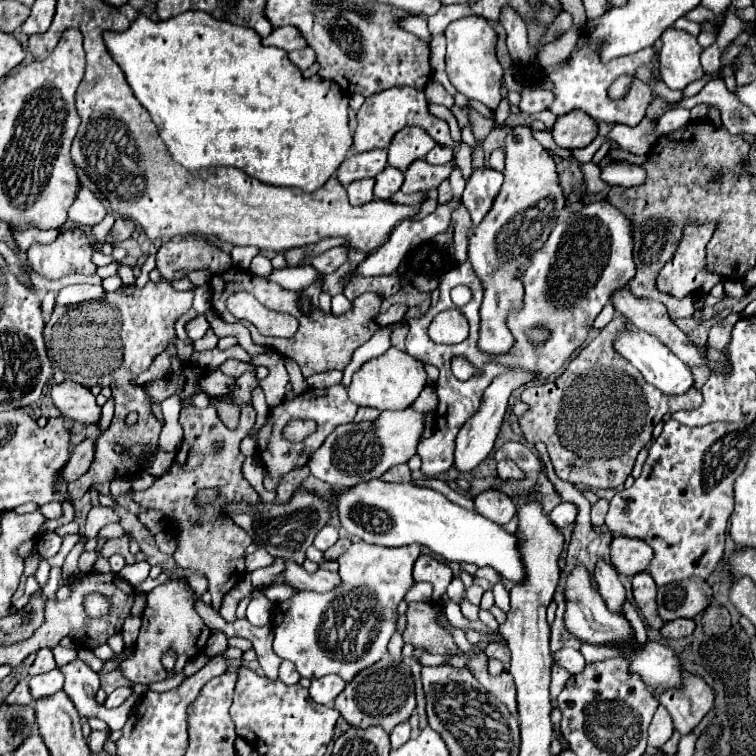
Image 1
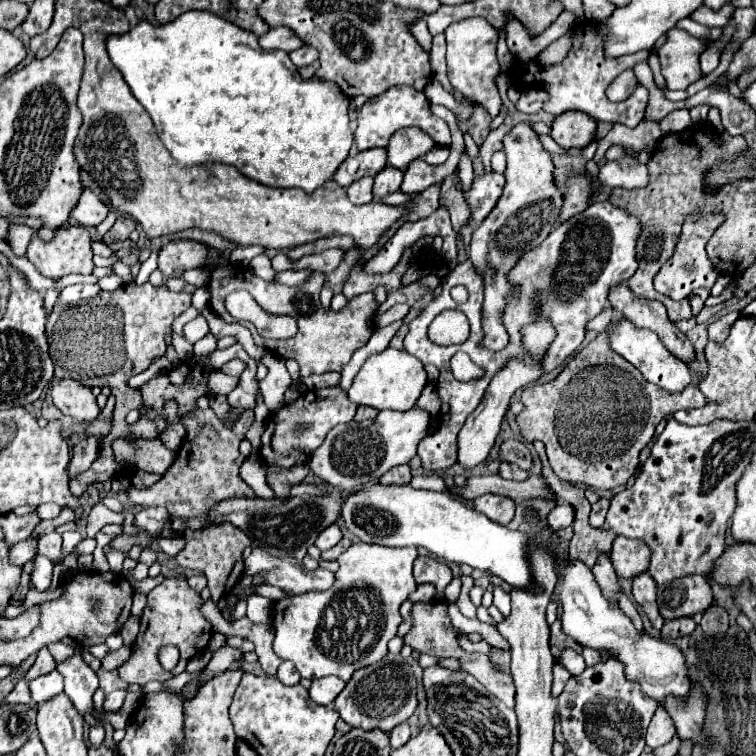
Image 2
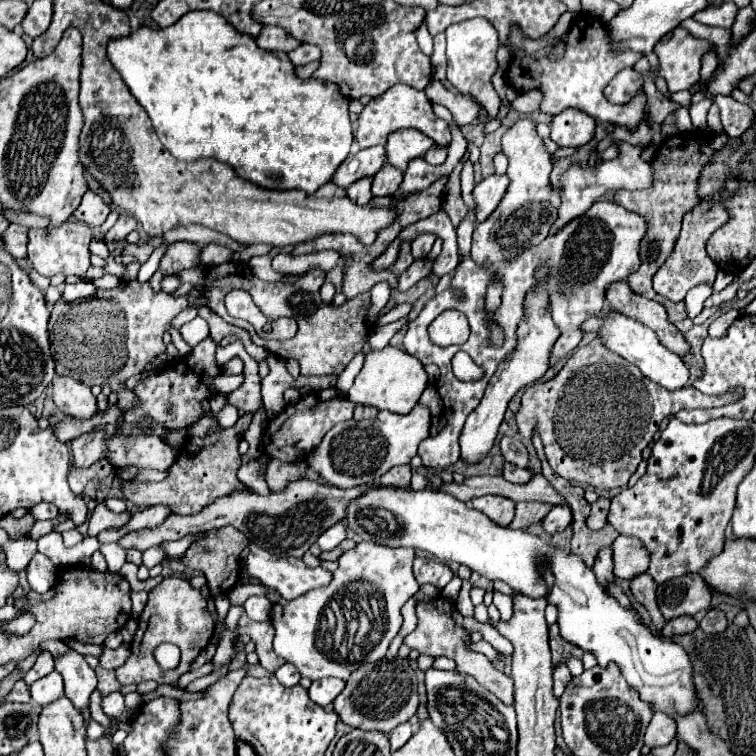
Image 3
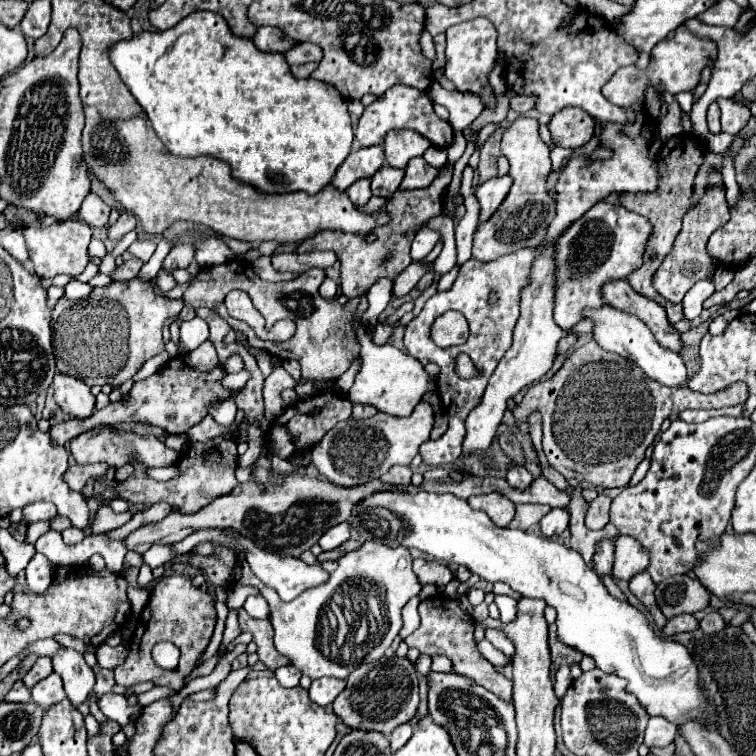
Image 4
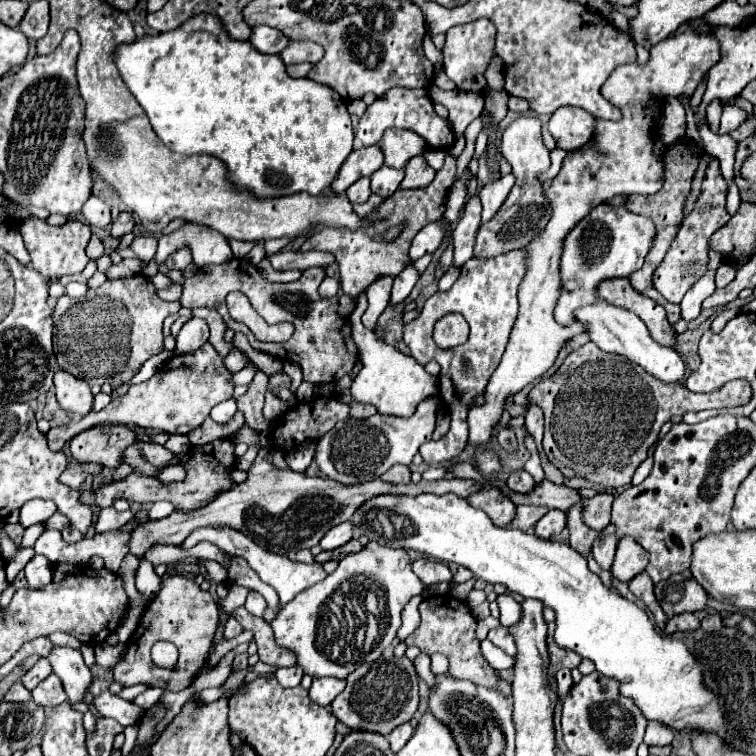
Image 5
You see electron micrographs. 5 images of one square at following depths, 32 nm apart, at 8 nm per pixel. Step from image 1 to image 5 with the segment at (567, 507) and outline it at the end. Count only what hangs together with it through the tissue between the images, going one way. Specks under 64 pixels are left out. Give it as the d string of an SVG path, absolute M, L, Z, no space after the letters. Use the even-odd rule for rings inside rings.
M548 510L548 514L544 514L536 522L534 534L542 536L544 540L550 540L550 538L558 536L564 528L566 528L566 514L560 512L560 510Z

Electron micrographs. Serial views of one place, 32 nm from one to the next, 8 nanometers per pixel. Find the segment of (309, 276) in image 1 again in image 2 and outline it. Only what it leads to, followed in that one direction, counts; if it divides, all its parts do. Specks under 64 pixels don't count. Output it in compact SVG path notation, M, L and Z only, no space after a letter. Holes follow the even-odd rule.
M300 270L300 272L282 272L278 274L278 282L286 284L286 286L298 286L300 280L304 280L306 276L310 276L310 270Z

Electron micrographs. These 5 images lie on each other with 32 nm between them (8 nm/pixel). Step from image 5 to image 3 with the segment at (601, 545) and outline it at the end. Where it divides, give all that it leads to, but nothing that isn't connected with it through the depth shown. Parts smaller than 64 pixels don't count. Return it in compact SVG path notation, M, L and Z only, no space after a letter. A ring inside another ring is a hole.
M602 548L594 562L594 574L600 580L600 584L606 588L606 582L612 580L612 548Z

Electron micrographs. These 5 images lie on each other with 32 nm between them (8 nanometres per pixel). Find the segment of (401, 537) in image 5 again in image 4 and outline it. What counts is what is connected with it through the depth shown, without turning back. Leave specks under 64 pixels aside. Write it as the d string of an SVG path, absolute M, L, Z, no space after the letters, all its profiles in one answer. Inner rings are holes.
M376 492L374 496L368 496L366 500L354 506L352 518L348 522L356 532L360 532L368 540L376 540L390 548L416 548L420 552L430 554L436 560L462 564L488 582L504 582L524 598L542 598L548 606L556 608L558 612L558 640L582 652L584 656L590 656L596 662L596 668L600 668L602 672L618 674L620 678L624 678L626 692L638 698L640 706L644 706L648 716L662 716L676 726L682 726L688 720L698 720L704 726L718 724L718 712L698 686L698 668L684 644L654 634L646 616L630 602L614 598L602 584L600 576L582 560L578 552L572 552L572 548L566 548L564 544L546 540L524 530L500 528L486 516L486 512L474 510L466 500L460 500L452 494Z

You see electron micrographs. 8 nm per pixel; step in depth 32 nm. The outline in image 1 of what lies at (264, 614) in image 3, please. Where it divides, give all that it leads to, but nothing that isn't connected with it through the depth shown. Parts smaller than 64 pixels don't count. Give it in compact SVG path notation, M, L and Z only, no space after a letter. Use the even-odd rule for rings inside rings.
M266 596L250 598L248 610L246 610L246 618L254 626L268 626L272 622L272 608L274 608L274 604Z

